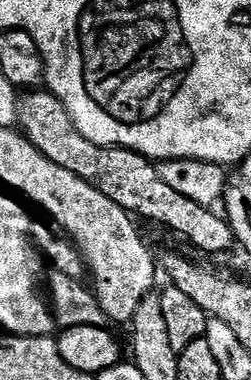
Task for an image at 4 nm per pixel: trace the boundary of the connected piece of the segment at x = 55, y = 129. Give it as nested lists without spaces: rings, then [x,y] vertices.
[[[34,87],[20,94],[17,102],[17,125],[20,132],[25,134],[25,138],[43,156],[51,159],[51,163],[59,163],[59,167],[64,167],[66,171],[79,175],[79,179],[91,183],[91,187],[95,187],[95,191],[103,191],[103,195],[107,195],[107,199],[111,199],[111,203],[119,203],[119,207],[126,209],[130,215],[136,215],[142,222],[144,222],[143,220],[154,221],[155,224],[162,225],[163,228],[170,229],[173,233],[178,233],[183,240],[190,241],[201,253],[225,253],[232,245],[235,245],[233,229],[220,212],[218,212],[219,214],[212,213],[215,211],[210,206],[200,205],[192,199],[187,199],[185,195],[179,194],[159,175],[157,165],[141,153],[121,149],[117,145],[91,143],[91,139],[84,137],[79,131],[79,127],[75,127],[65,104],[54,93],[49,92],[48,88]]]

